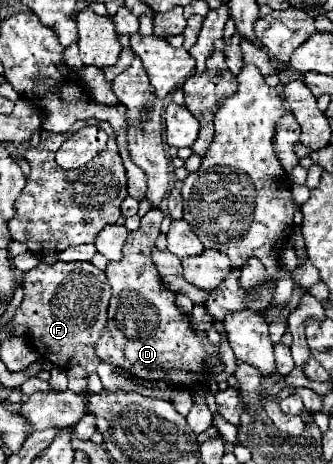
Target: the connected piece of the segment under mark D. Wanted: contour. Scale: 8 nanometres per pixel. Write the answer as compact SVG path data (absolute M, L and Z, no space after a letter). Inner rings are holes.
M150 209L142 217L140 227L128 235L128 241L124 245L124 259L122 259L124 263L108 263L106 267L106 277L112 287L112 299L108 309L108 327L104 327L104 335L100 335L100 343L96 343L96 355L100 355L102 361L118 365L140 379L166 381L172 385L188 385L194 389L202 389L204 385L208 387L210 383L210 377L204 369L206 359L208 357L220 359L220 355L218 355L218 347L212 345L206 335L196 335L190 329L188 315L184 315L176 307L174 293L162 285L156 265L152 263L152 249L154 249L156 237L160 235L162 219L164 219L164 213L160 209Z

